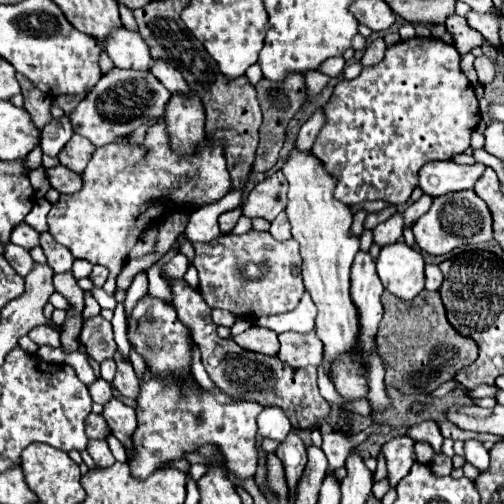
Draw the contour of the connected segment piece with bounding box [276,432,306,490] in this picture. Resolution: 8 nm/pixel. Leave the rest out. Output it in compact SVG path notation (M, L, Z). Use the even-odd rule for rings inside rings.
M290 432L284 442L276 448L276 456L284 462L288 486L292 490L296 482L300 480L298 476L302 476L302 470L306 466L306 446L295 432Z

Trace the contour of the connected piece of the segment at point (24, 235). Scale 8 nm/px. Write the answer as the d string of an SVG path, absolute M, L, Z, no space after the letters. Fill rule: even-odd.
M18 224L14 230L12 230L12 236L10 236L10 242L12 244L18 244L26 250L30 250L32 246L38 246L38 232L34 228L28 228L28 224Z

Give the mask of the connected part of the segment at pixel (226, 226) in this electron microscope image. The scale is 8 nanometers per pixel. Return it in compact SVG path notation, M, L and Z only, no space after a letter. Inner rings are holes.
M234 208L234 210L224 212L224 214L220 216L220 232L222 232L222 234L230 232L230 230L236 226L238 218L240 218L240 208Z

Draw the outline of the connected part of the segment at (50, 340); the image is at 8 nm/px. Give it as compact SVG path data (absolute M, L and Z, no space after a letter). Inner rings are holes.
M38 326L38 328L30 330L28 336L38 346L50 346L50 348L60 346L60 332L56 328L52 328L52 326Z

